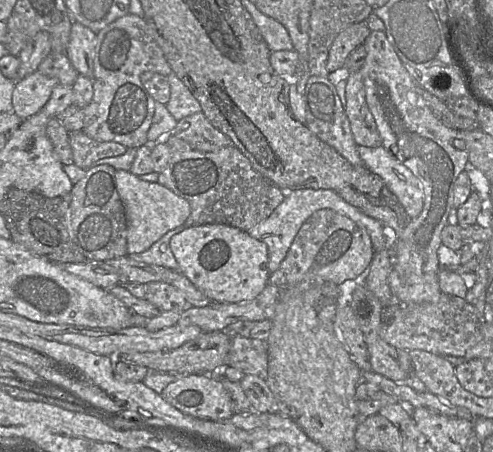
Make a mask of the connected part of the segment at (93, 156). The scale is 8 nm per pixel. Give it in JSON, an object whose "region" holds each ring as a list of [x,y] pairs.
{"region":[[[84,131],[69,132],[69,142],[73,155],[73,164],[88,170],[103,158],[121,156],[127,148],[116,142],[100,142],[87,136]]]}

